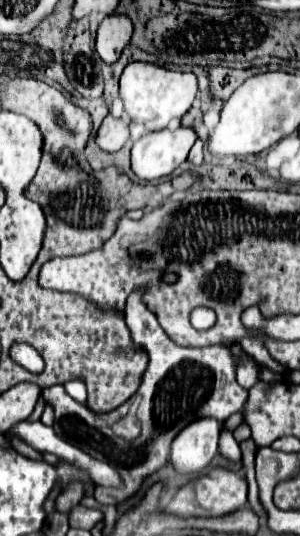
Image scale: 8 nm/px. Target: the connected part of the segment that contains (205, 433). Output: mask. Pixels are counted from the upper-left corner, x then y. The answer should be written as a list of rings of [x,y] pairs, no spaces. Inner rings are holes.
[[[196,419],[196,423],[184,427],[184,431],[180,431],[180,435],[172,441],[170,459],[176,471],[182,475],[204,473],[218,451],[218,437],[218,419]]]

